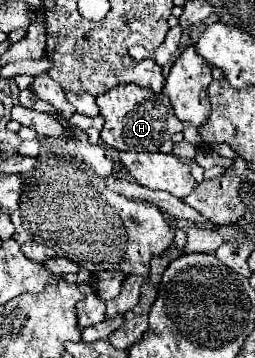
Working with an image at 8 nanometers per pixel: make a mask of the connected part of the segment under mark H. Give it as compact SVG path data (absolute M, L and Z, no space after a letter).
M133 82L115 86L107 94L97 96L97 104L105 120L101 140L119 152L153 152L161 148L165 140L171 140L175 132L183 130L183 124L173 114L171 102L165 94L153 94L153 90L145 90Z

